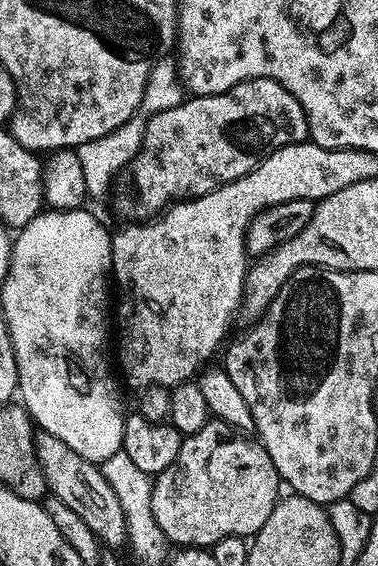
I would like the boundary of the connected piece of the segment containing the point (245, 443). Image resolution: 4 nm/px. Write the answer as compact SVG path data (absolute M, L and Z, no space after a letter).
M214 418L213 420L207 420L202 423L202 427L196 431L196 433L189 435L182 443L182 450L178 453L178 460L176 463L176 471L178 475L174 478L174 486L178 490L161 490L161 488L155 488L152 492L152 512L154 513L154 519L156 524L160 527L163 534L171 543L179 542L177 545L182 548L210 548L214 543L218 542L224 537L240 537L245 539L247 536L254 533L254 529L262 523L268 516L268 512L271 508L278 503L280 497L280 479L278 472L274 467L274 461L272 456L268 456L268 452L262 446L257 437L251 436L251 438L245 438L245 433L239 432L230 423L226 422L223 418Z

